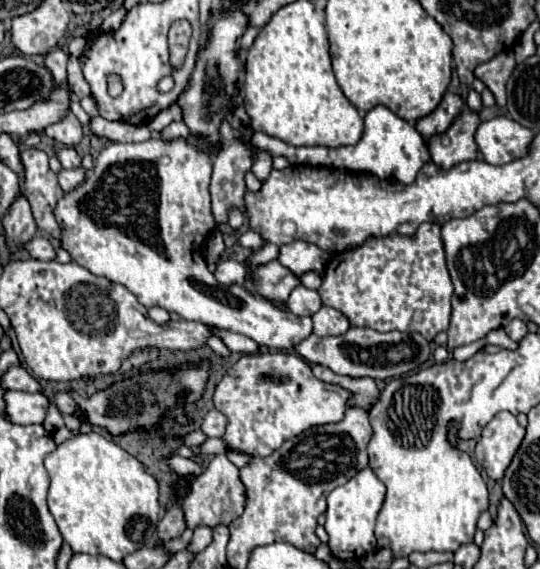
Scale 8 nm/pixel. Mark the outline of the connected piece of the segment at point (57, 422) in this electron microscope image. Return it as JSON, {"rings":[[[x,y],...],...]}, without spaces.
{"rings":[[[51,404],[51,406],[49,406],[49,412],[47,412],[47,418],[45,418],[45,422],[43,422],[43,428],[53,434],[53,432],[59,430],[61,426],[63,426],[63,416],[61,416],[61,412],[57,410],[57,406]]]}

